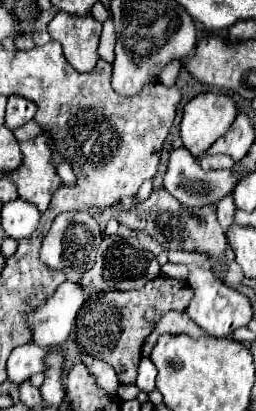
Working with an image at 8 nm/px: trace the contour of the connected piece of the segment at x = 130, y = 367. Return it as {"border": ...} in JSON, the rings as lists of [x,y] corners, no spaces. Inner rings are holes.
{"border":[[[157,277],[157,279],[149,281],[143,289],[137,289],[137,291],[99,291],[99,293],[91,293],[87,297],[87,301],[83,303],[83,307],[81,307],[79,317],[75,319],[77,341],[89,355],[111,363],[113,369],[117,371],[119,383],[135,383],[137,367],[139,367],[139,361],[141,361],[143,339],[147,337],[147,333],[157,325],[157,321],[165,313],[169,313],[169,311],[185,311],[189,301],[191,301],[191,297],[193,297],[191,287],[185,281],[175,281],[175,279],[167,279],[167,277]],[[149,311],[153,313],[151,319],[147,319]]]}

